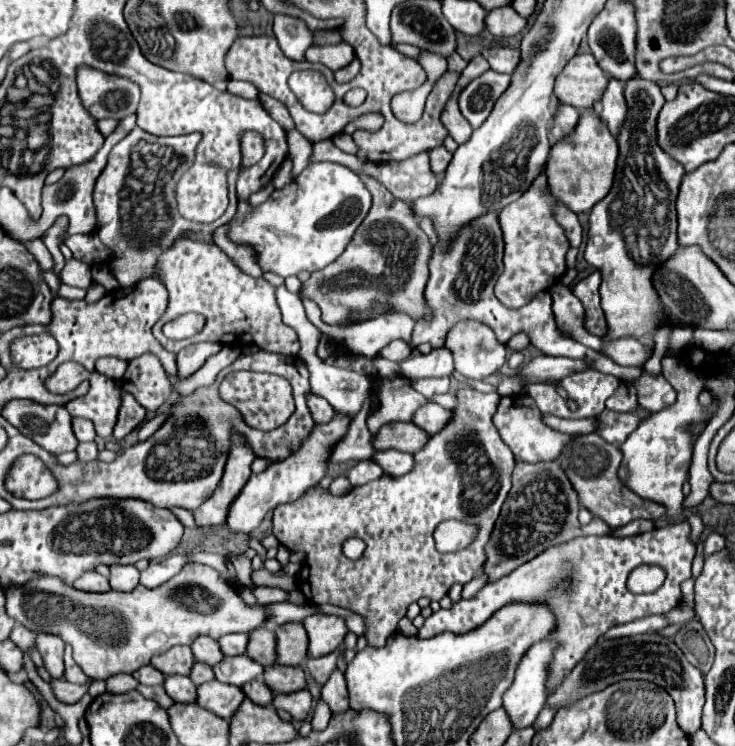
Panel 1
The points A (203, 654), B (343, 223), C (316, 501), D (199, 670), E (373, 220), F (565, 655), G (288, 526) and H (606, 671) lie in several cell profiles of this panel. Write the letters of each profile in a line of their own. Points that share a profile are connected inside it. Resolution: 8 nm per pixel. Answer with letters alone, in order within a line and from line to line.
A
B
C G
D
E
F
H

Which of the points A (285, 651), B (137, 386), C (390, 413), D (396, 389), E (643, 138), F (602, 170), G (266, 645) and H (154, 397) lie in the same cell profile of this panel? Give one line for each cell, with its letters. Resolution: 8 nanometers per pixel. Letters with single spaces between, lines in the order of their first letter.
A
B H
C D
E
F
G

